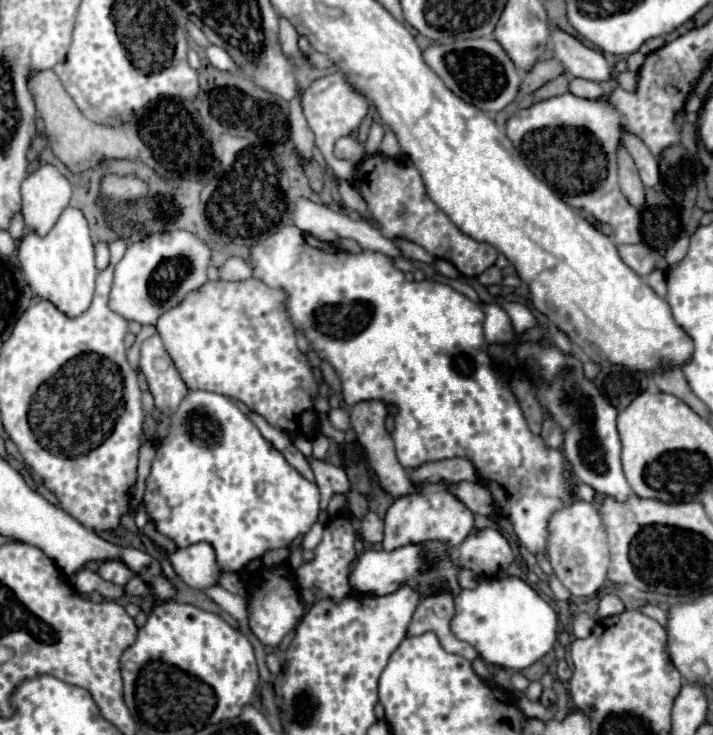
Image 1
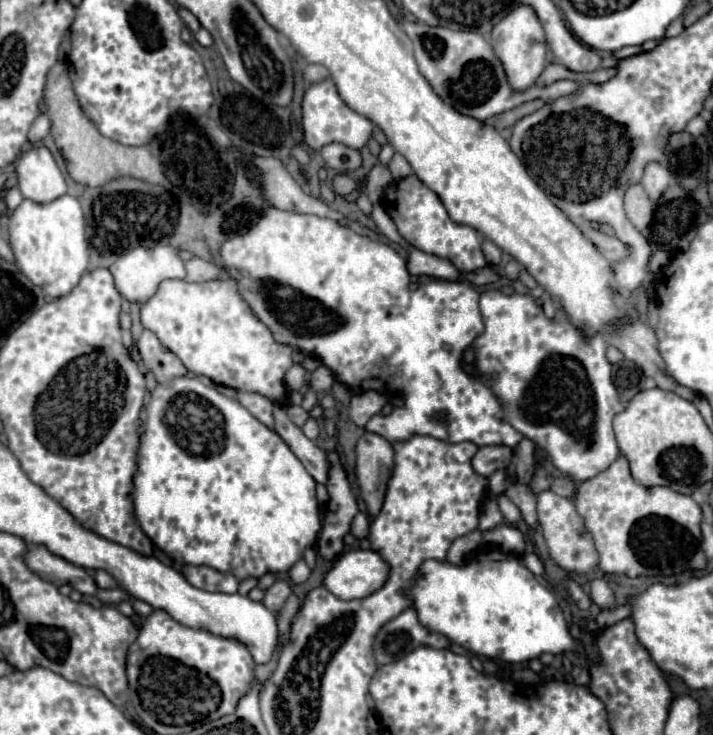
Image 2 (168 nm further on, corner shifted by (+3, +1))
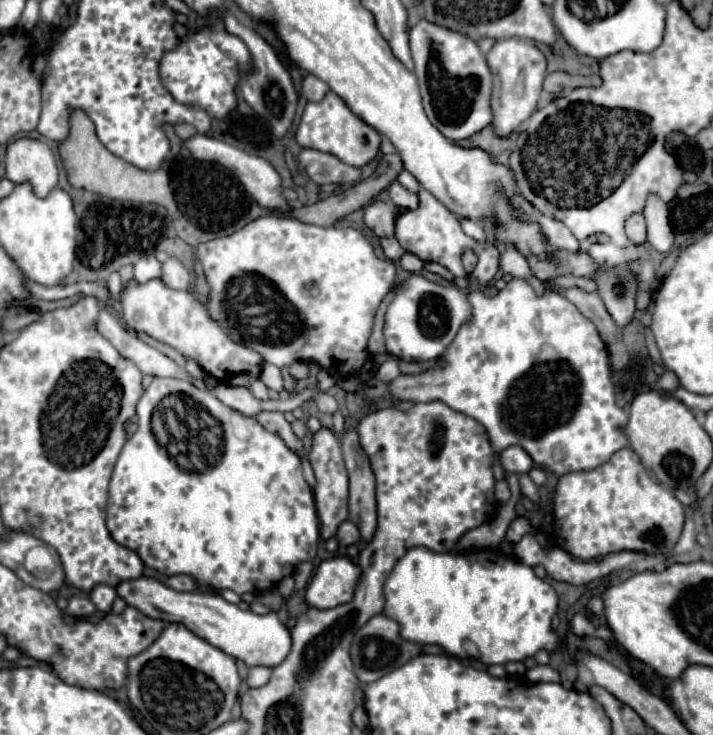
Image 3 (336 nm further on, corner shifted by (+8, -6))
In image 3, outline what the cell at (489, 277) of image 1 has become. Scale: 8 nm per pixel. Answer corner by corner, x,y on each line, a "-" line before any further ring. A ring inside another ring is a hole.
508,244
500,256
500,268
504,274
510,274
510,276
518,276
518,278
526,278
530,284
540,284
540,280
536,280
532,276
532,270
530,270
530,262
528,258
514,246
514,244

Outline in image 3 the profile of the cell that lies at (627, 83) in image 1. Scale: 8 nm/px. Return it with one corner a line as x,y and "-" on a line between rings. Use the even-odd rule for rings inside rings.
554,72
554,74
548,74
548,78
544,82
544,90
560,92
566,86
576,88
576,86
600,86
600,84
602,84
602,78
598,74
590,74
590,76
576,74
576,76
570,76
566,72

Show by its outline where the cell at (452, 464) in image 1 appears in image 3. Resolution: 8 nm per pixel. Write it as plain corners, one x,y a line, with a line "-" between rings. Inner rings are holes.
508,446
508,448
500,454
500,462
502,462
504,470
510,472
510,474
528,472
528,470
534,466
530,454
528,454
524,448
520,448
520,446

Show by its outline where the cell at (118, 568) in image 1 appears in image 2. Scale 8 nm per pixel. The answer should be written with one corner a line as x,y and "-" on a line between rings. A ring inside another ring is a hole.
97,571
95,581
99,585
99,589
109,589
109,587
117,587
117,579
113,575
109,575
107,571

